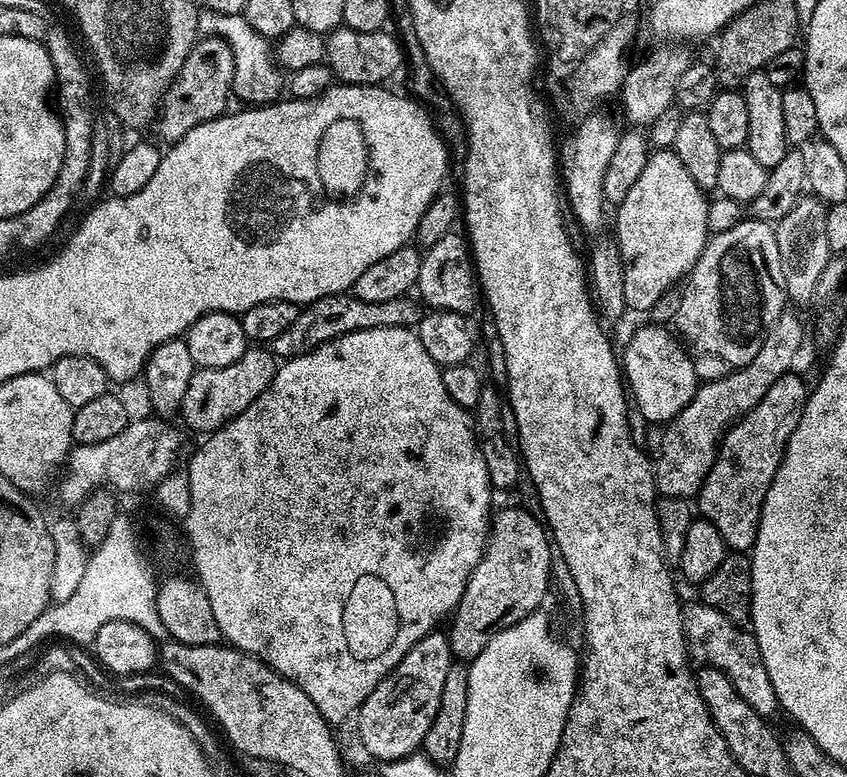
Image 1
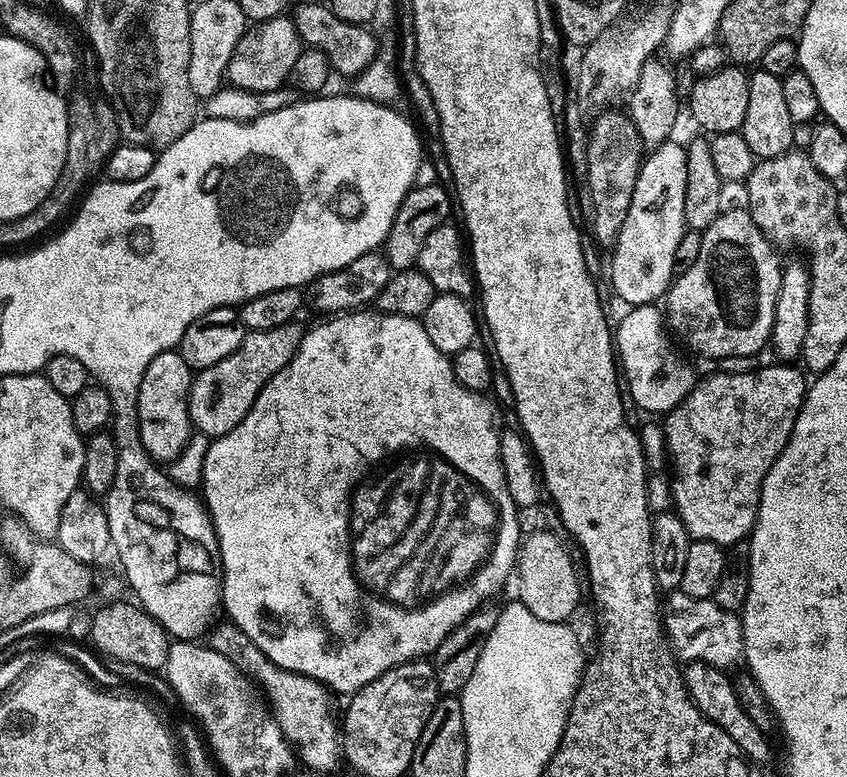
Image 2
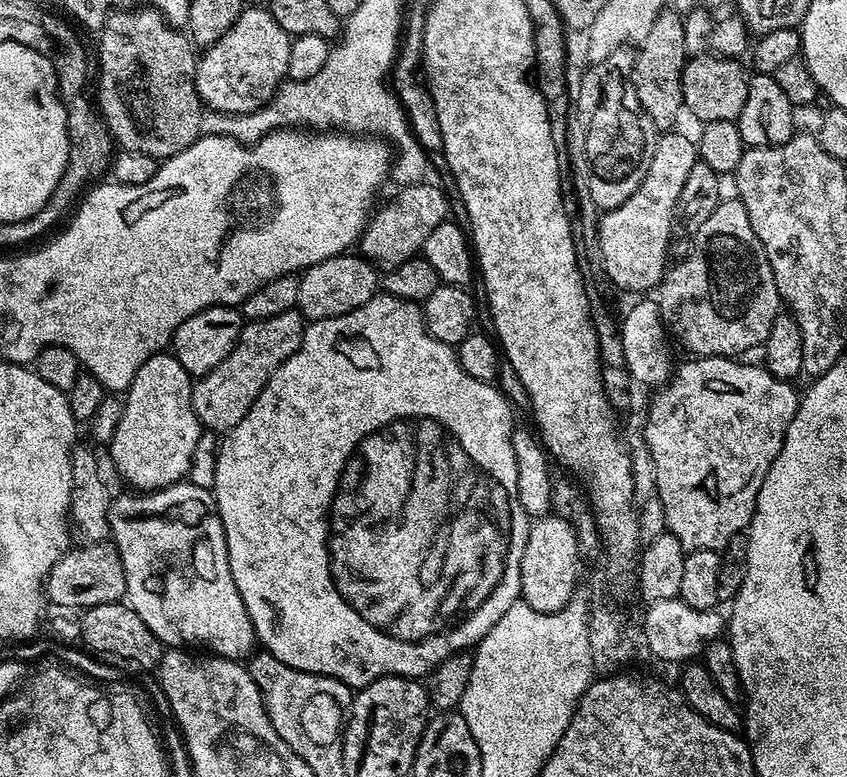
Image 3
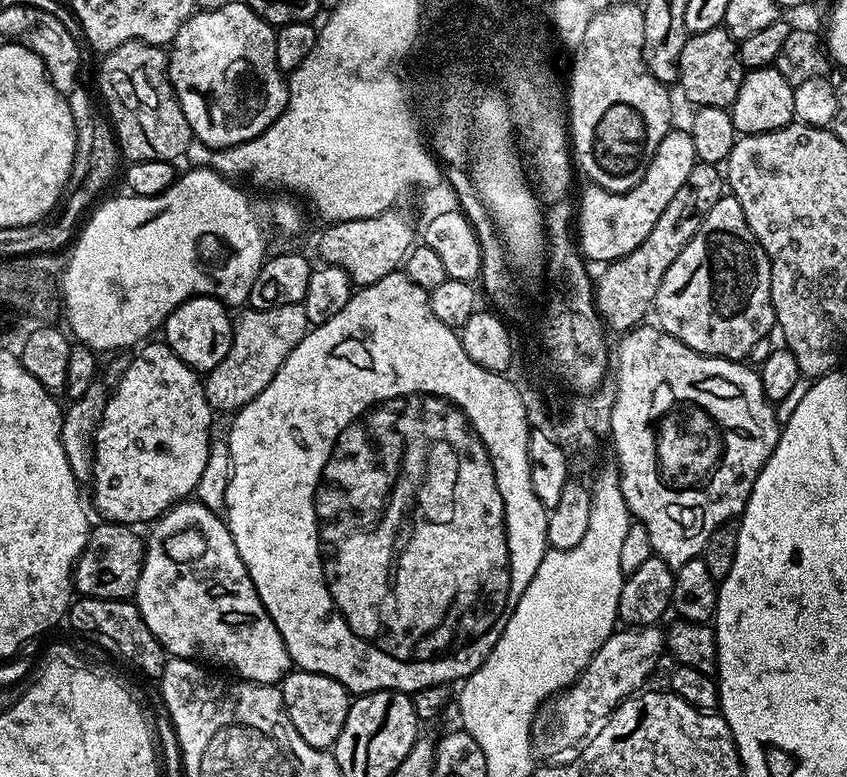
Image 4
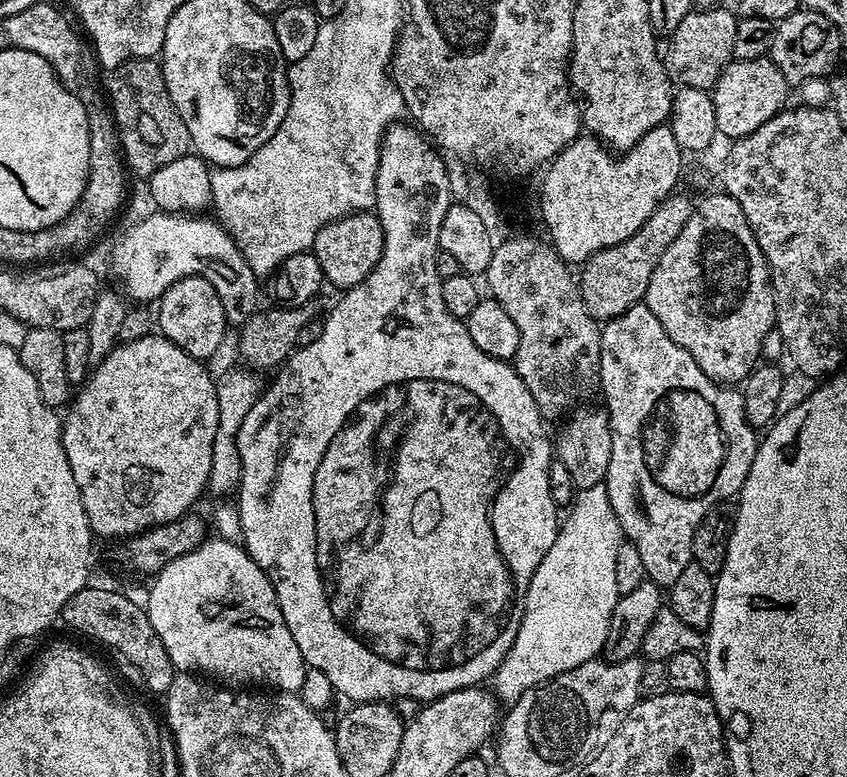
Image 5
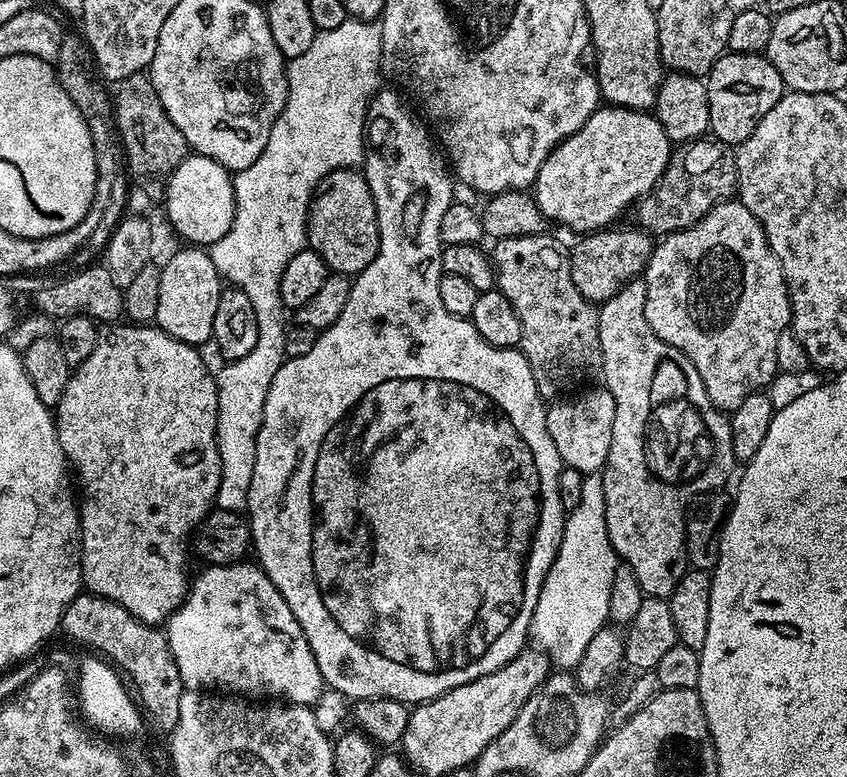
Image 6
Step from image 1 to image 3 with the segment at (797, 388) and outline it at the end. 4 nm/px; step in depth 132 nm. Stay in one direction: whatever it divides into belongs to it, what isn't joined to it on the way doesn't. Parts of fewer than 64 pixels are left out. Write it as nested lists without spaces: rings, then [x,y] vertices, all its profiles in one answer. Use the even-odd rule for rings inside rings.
[[[702,356],[699,358],[688,358],[684,365],[677,367],[672,372],[670,379],[657,391],[657,396],[653,398],[652,405],[648,408],[648,421],[642,425],[642,431],[646,440],[646,445],[650,448],[650,455],[654,460],[654,468],[657,470],[657,484],[655,499],[662,502],[662,510],[666,510],[667,531],[682,542],[685,553],[694,550],[714,550],[720,552],[728,545],[730,538],[734,534],[745,531],[752,523],[752,515],[756,513],[756,503],[758,494],[762,490],[762,482],[784,445],[786,430],[796,413],[798,403],[798,392],[792,389],[793,385],[787,380],[774,378],[768,369],[763,366],[746,366],[740,363],[739,359],[727,356]]]

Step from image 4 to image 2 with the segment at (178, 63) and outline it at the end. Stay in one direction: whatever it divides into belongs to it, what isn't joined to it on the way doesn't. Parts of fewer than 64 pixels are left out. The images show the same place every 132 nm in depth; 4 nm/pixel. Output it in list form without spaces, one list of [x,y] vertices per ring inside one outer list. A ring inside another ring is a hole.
[[[287,15],[270,18],[261,24],[253,23],[238,42],[226,73],[227,79],[231,87],[255,92],[269,92],[275,88],[284,88],[301,51],[302,41],[296,24]]]

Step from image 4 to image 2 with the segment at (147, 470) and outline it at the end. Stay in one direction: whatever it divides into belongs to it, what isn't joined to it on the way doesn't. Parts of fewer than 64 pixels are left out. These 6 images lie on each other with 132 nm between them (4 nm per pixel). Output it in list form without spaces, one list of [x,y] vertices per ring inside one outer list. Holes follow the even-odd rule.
[[[176,350],[158,354],[154,362],[146,366],[146,374],[142,374],[142,386],[138,390],[138,422],[142,434],[142,446],[146,446],[146,450],[157,462],[172,461],[184,449],[188,437],[194,431],[192,419],[188,417],[188,395],[192,389],[193,379],[193,369],[189,368]]]

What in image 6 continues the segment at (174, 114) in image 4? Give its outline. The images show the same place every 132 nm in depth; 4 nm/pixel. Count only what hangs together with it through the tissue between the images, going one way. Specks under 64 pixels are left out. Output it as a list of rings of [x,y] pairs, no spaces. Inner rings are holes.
[[[136,72],[130,78],[119,81],[117,92],[114,92],[114,119],[118,133],[119,143],[122,145],[122,156],[126,161],[126,172],[128,170],[131,183],[136,184],[156,202],[163,201],[165,191],[168,186],[168,179],[174,174],[174,170],[190,154],[190,149],[182,130],[170,122],[162,102],[152,85],[151,75],[144,72]]]

